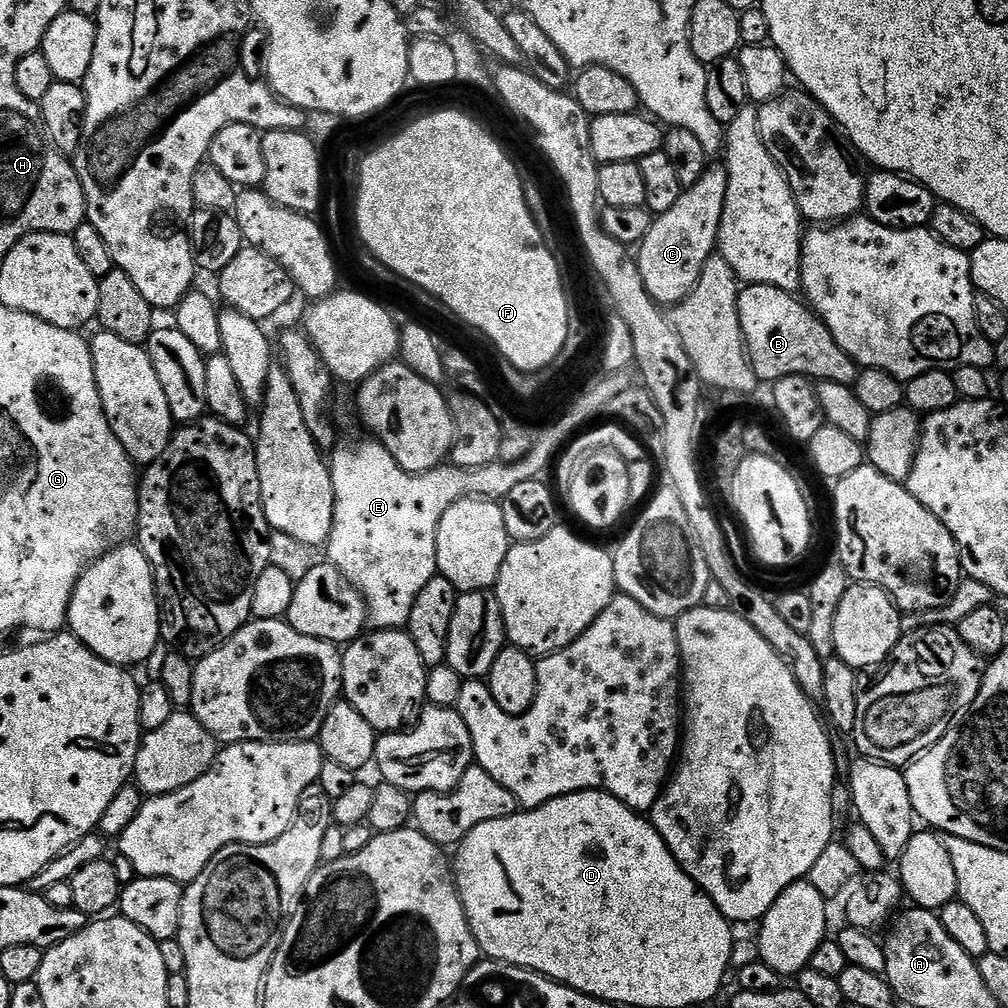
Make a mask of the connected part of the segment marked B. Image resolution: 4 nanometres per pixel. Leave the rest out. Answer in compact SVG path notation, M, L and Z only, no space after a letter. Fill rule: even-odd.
M750 284L740 289L738 298L738 318L744 335L744 346L748 362L756 372L757 381L775 382L787 376L807 376L816 382L829 380L835 384L855 385L858 365L834 342L830 330L815 315L803 299L791 292L783 292L769 284Z

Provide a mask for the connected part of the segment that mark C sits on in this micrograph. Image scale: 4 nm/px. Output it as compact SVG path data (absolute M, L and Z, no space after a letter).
M710 166L702 174L702 178L698 178L698 182L694 182L694 186L684 190L684 193L678 198L678 202L674 202L671 210L666 210L666 214L653 219L646 238L640 241L638 251L635 253L636 265L640 268L642 282L646 282L646 290L652 295L652 299L657 304L675 306L681 300L686 299L694 290L694 286L704 269L704 263L717 251L722 210L726 206L727 185L727 167L716 168L716 166Z

